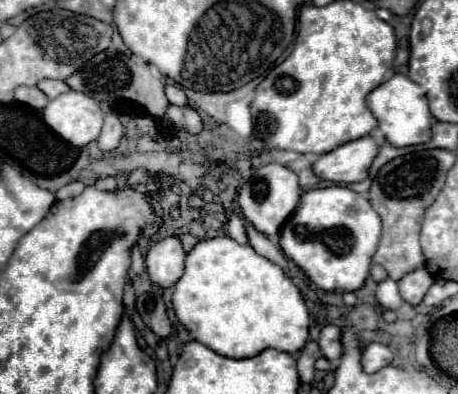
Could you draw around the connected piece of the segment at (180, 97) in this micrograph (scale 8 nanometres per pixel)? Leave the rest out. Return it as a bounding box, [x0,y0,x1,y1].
[165,86,189,108]

